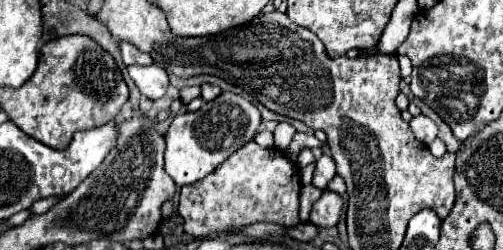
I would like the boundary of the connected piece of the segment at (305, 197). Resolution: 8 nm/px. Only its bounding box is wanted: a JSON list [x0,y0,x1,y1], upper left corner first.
[300,185,322,223]

